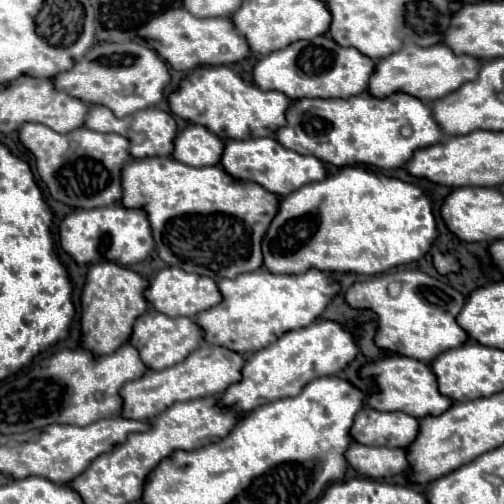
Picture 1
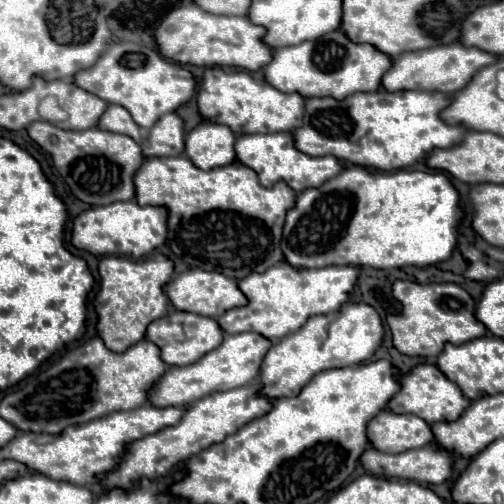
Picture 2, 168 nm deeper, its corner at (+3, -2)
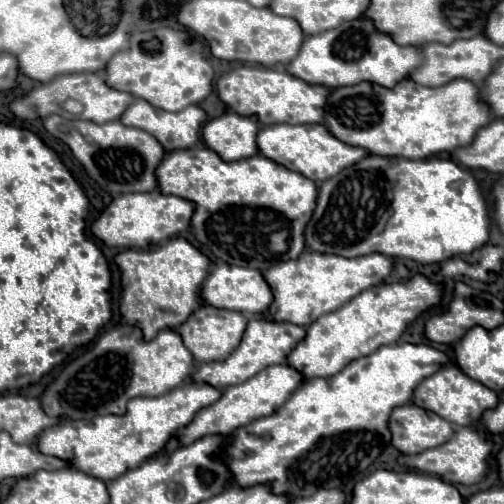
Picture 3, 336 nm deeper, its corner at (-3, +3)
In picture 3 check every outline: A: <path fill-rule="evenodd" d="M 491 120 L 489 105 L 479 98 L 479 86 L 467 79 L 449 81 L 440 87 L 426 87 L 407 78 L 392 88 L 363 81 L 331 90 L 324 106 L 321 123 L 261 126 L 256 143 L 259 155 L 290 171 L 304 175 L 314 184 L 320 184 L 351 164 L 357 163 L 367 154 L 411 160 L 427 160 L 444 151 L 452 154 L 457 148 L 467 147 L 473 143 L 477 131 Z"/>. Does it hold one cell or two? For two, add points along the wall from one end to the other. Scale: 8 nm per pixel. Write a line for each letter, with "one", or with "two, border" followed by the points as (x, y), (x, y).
A: two, border (320, 123), (336, 138), (348, 144), (360, 146), (367, 153)

